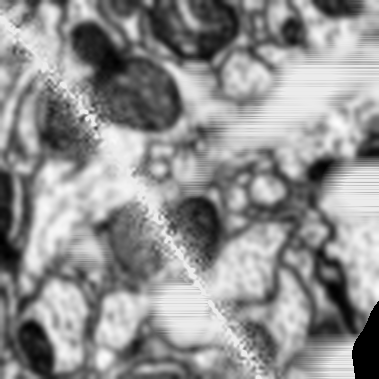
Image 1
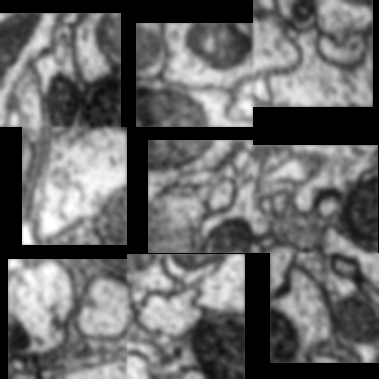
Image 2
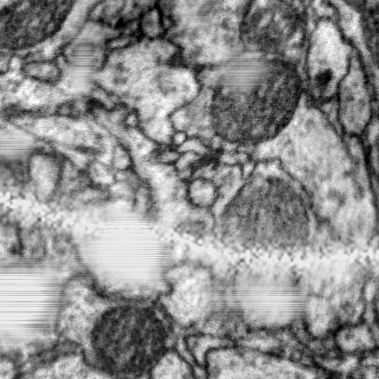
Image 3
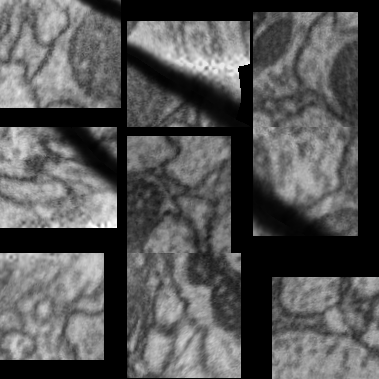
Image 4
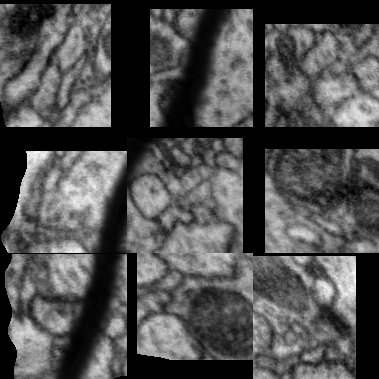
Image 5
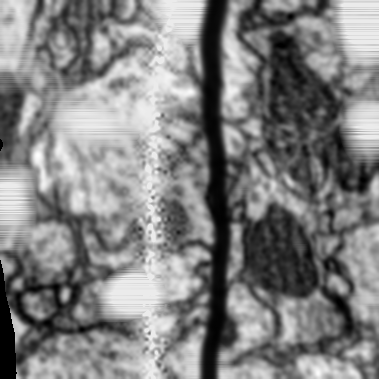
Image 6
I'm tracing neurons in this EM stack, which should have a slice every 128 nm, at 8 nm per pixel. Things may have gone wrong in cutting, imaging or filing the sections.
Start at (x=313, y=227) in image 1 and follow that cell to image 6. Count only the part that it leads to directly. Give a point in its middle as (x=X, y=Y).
(x=326, y=247)

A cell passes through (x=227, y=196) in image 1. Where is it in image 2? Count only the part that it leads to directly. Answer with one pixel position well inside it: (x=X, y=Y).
(x=258, y=226)

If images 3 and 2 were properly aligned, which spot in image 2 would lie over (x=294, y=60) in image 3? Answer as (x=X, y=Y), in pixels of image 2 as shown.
(x=90, y=76)

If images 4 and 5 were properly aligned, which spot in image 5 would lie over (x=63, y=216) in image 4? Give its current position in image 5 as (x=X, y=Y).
(x=331, y=155)

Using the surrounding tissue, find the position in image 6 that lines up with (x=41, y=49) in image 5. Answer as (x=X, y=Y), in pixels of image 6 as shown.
(x=32, y=45)

